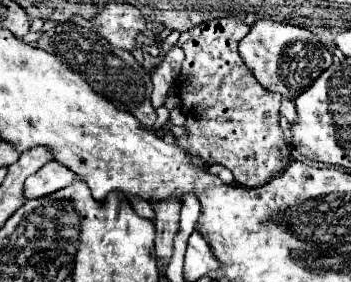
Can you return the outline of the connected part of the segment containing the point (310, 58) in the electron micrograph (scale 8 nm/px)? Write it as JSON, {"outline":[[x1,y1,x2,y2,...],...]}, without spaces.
{"outline":[[261,19,251,25,251,31,239,43,239,55,265,89,277,91,289,101,299,97,331,65,331,53,317,43,317,37,309,29,271,19]]}

